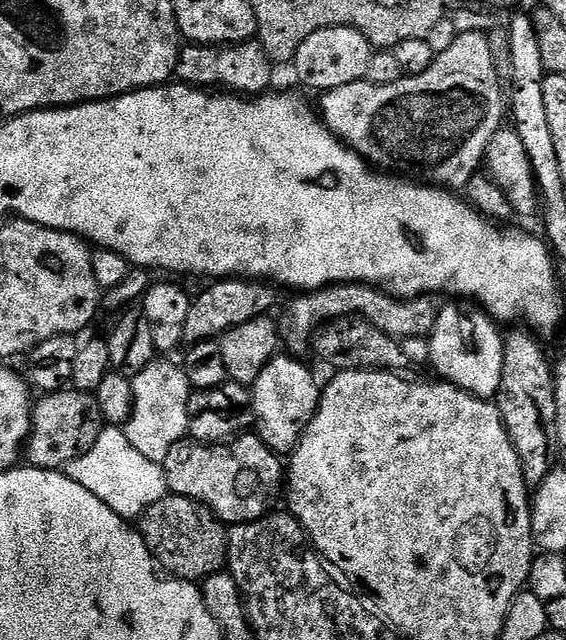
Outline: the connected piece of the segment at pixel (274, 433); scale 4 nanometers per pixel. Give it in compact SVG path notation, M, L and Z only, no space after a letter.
M276 356L273 360L271 357L257 374L250 391L252 412L265 428L265 442L276 452L291 453L300 441L302 421L313 411L318 400L318 380L313 369L308 369L304 364L295 364L288 356Z

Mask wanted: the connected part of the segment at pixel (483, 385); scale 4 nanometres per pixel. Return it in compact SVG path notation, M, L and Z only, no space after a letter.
M455 303L448 305L436 316L436 325L432 328L432 341L426 349L430 364L436 367L437 372L445 381L462 383L463 389L483 401L491 401L492 395L498 392L497 377L500 375L500 366L504 355L504 340L495 323L472 325L458 309Z

